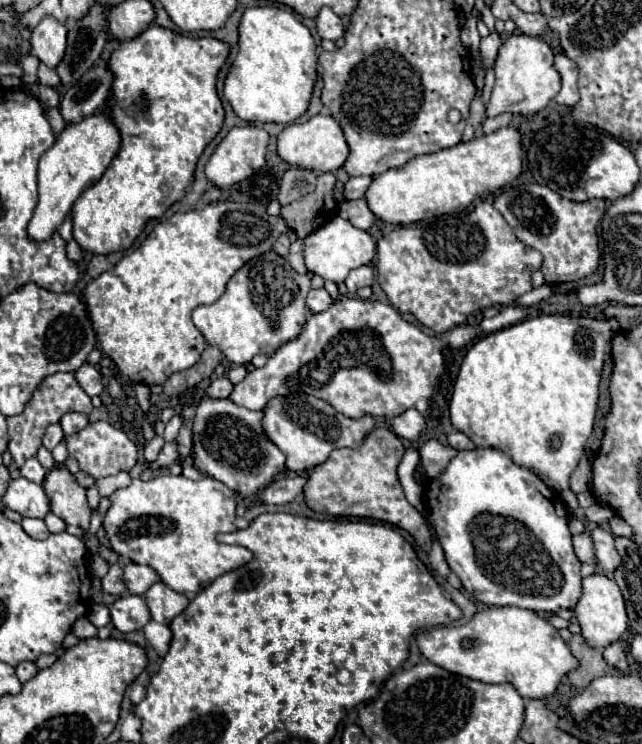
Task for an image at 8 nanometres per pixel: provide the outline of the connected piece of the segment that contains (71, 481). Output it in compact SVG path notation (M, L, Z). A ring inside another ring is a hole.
M55 465L47 473L43 489L51 501L51 513L61 517L67 525L77 525L83 531L89 529L91 507L87 505L85 489L65 467Z

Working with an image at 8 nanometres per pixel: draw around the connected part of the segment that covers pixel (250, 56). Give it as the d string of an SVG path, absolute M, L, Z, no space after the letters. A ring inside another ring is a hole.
M249 7L245 9L239 23L239 53L229 67L229 73L223 83L223 95L233 107L233 111L249 123L291 123L299 119L311 99L311 91L317 77L317 53L315 41L309 29L299 23L291 11L279 7Z

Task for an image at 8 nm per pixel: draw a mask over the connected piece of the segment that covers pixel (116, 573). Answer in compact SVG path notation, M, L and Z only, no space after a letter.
M113 565L113 567L107 571L107 575L101 579L103 591L105 591L105 593L111 593L111 595L123 595L123 593L125 593L125 585L123 585L121 575L123 575L121 565Z

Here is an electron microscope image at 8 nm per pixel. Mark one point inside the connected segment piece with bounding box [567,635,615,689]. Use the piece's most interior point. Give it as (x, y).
(591, 664)

